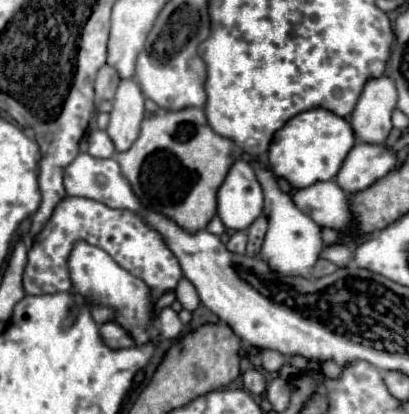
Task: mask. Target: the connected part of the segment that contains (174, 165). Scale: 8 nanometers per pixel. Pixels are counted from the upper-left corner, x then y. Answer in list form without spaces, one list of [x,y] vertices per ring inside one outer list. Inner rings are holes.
[[[183,108],[177,112],[147,116],[141,124],[139,138],[127,152],[117,154],[117,162],[147,210],[173,218],[185,230],[201,230],[217,212],[217,186],[221,186],[229,162],[233,162],[233,142],[211,130],[203,108]]]

